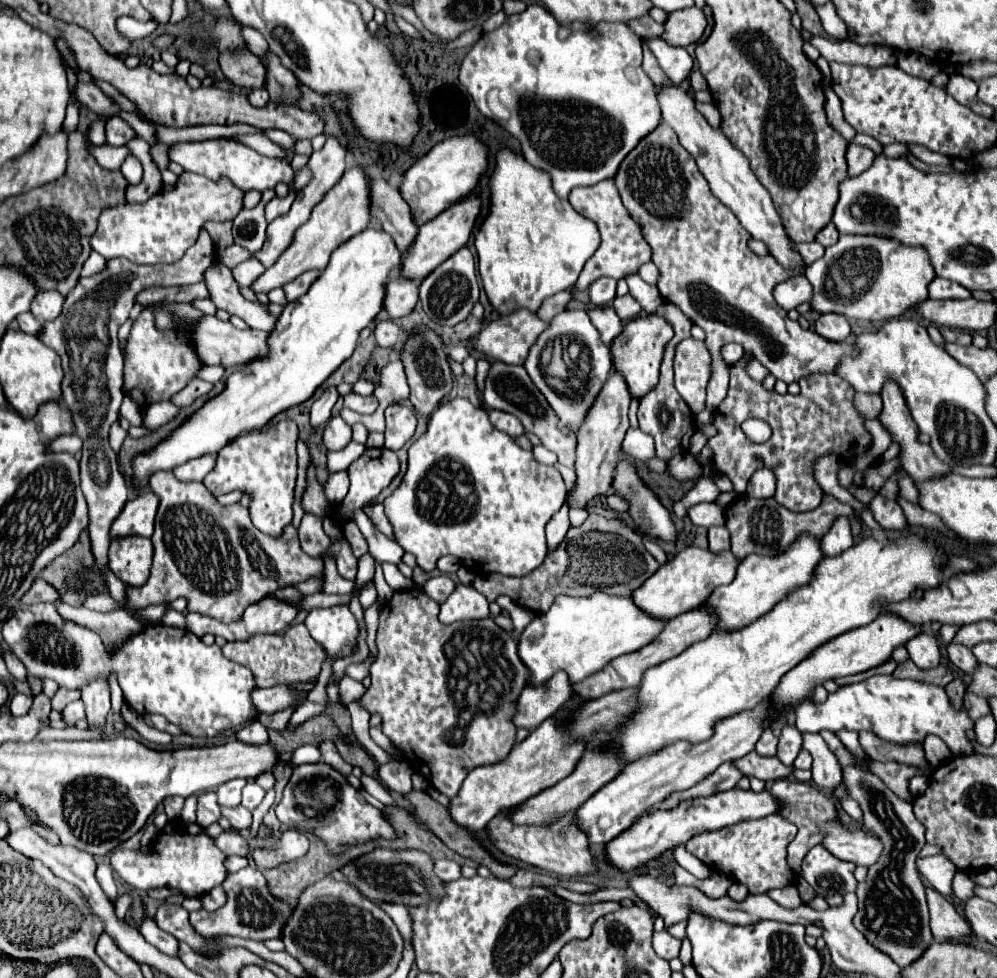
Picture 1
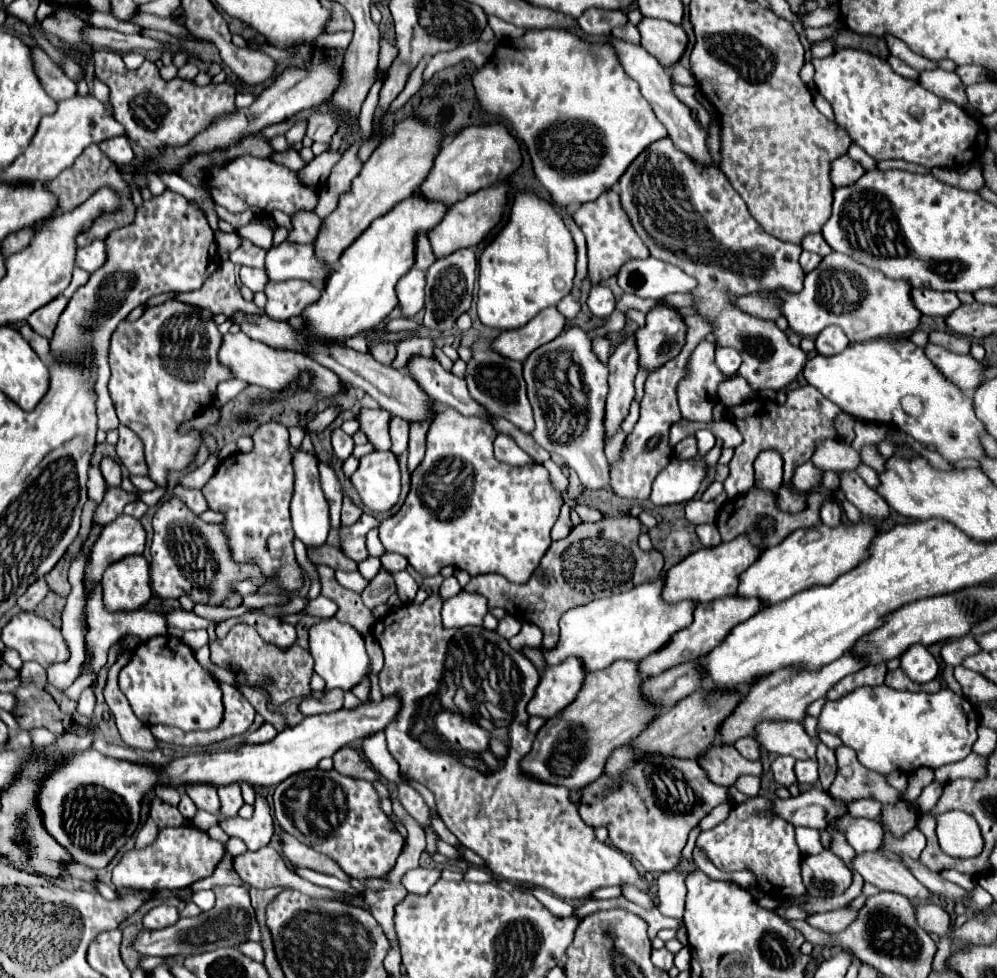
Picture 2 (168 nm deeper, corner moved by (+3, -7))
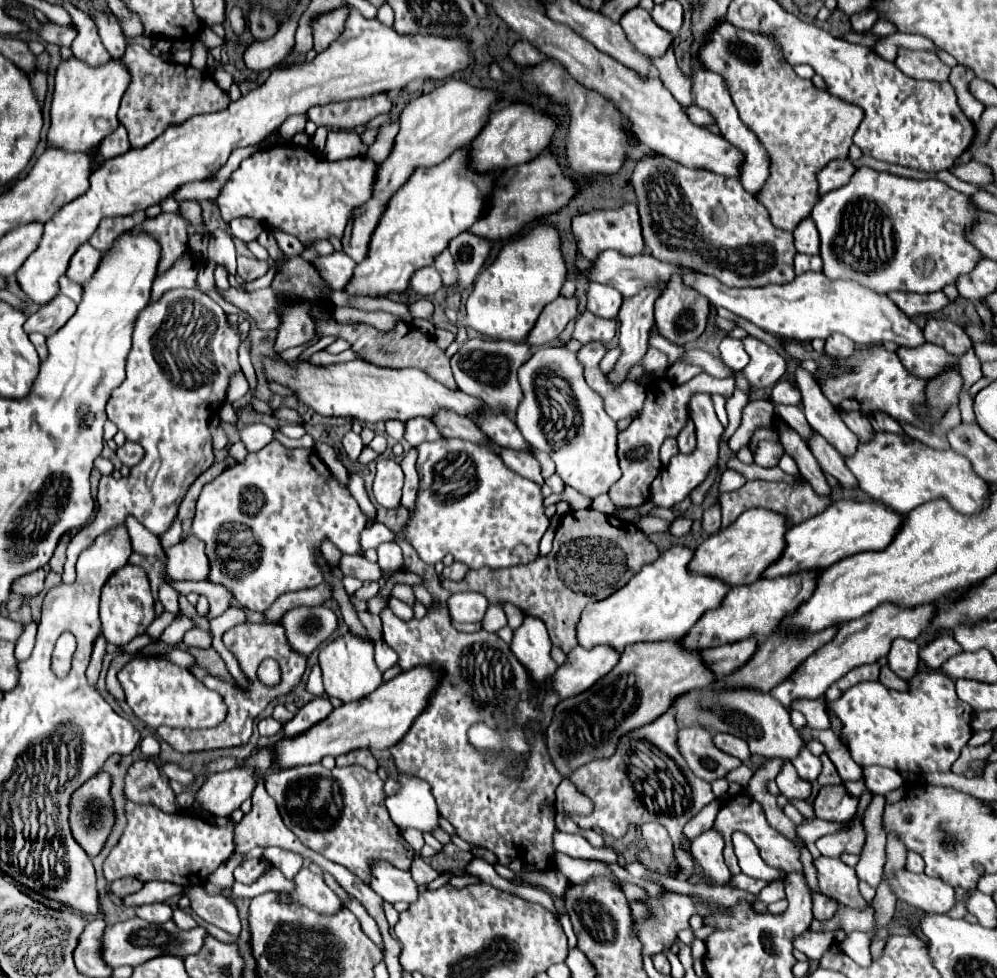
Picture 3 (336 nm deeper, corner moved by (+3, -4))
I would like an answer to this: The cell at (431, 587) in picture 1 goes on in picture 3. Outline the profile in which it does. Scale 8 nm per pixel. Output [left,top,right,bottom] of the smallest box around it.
[443,563,469,581]

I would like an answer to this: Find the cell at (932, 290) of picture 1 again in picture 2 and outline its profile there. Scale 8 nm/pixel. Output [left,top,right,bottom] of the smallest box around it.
[911,288,961,316]

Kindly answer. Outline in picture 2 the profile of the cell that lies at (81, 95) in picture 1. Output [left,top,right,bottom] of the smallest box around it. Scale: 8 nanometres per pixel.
[31,46,77,102]

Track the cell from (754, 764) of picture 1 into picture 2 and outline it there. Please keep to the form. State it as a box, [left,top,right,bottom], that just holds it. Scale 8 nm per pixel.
[701,746,763,786]

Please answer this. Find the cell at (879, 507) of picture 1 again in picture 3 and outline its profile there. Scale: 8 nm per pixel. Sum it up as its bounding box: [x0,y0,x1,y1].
[807,431,857,487]

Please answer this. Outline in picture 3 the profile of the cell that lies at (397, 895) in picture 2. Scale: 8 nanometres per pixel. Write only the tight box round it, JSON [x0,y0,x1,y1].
[267,763,415,883]

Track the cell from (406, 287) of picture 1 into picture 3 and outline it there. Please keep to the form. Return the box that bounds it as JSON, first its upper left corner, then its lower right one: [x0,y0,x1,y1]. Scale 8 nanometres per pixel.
[409,267,443,297]

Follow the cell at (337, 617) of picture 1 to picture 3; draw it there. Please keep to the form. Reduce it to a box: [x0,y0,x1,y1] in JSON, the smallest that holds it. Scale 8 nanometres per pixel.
[319,633,383,703]

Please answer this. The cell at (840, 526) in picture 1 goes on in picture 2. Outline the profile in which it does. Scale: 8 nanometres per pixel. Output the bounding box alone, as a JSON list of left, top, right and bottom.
[821,502,843,526]

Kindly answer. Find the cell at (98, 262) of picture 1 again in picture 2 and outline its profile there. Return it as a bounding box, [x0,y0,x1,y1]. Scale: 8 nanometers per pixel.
[65,268,89,298]

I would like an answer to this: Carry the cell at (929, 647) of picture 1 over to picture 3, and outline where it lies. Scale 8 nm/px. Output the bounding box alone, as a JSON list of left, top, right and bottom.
[887,639,919,679]

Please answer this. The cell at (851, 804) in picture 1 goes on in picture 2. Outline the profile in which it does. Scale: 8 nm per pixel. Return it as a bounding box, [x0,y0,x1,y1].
[849,800,881,818]

